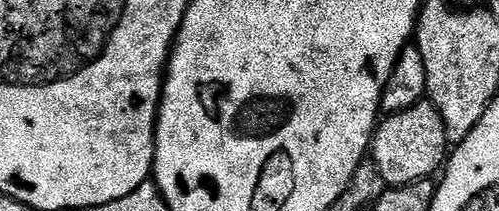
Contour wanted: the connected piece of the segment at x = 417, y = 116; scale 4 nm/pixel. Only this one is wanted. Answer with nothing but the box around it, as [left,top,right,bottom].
[369,100,449,187]

